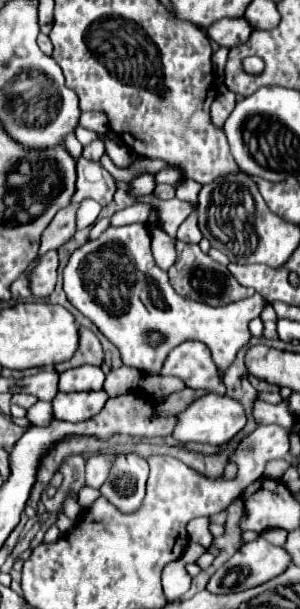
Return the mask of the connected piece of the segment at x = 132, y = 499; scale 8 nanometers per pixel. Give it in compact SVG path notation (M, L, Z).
M113 454L115 462L103 486L99 488L101 496L105 496L117 510L127 514L139 510L145 498L145 482L149 474L149 464L139 454Z

